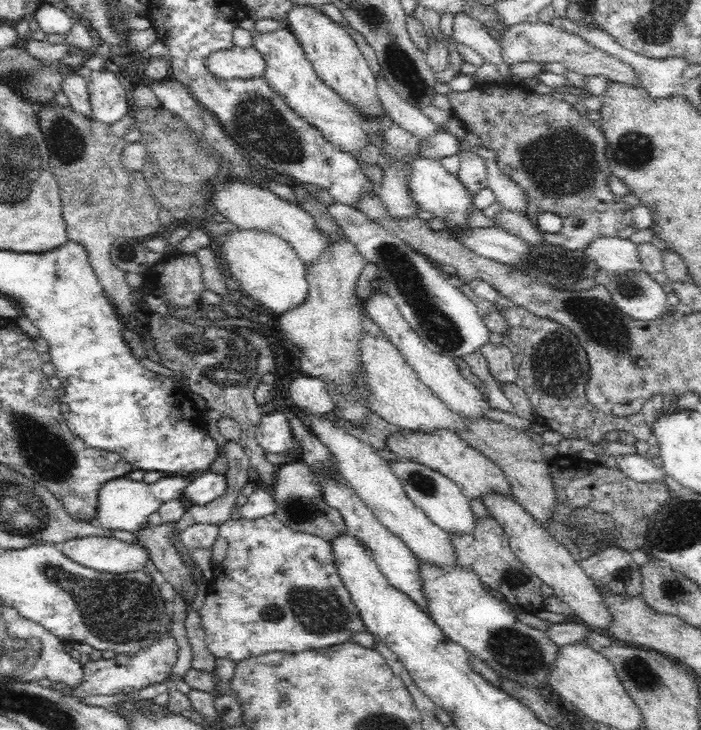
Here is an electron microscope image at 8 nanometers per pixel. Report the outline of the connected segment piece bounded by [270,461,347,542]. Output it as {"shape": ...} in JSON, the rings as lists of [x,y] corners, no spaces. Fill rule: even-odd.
{"shape":[[[300,461],[285,463],[277,468],[274,481],[273,490],[270,491],[276,506],[274,515],[288,528],[315,534],[328,542],[338,535],[347,533],[344,517],[337,508],[324,503],[322,487],[312,475],[308,465]]]}

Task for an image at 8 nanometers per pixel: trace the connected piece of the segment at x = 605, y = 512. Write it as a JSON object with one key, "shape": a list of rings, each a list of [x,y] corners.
{"shape":[[[576,455],[557,456],[550,463],[557,506],[546,524],[547,531],[578,561],[586,560],[608,547],[632,552],[644,547],[644,538],[660,507],[672,496],[665,483],[639,482],[603,461],[589,463]]]}

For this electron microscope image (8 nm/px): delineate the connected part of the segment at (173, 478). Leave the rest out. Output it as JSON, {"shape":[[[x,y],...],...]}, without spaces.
{"shape":[[[164,475],[154,484],[134,481],[129,476],[109,480],[98,492],[97,523],[110,530],[127,530],[134,532],[142,527],[150,526],[148,516],[158,511],[164,502],[183,500],[185,489],[194,477],[182,475]]]}

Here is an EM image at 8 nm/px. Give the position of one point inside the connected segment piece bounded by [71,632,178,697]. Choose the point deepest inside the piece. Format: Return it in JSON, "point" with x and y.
{"point":[123,673]}

